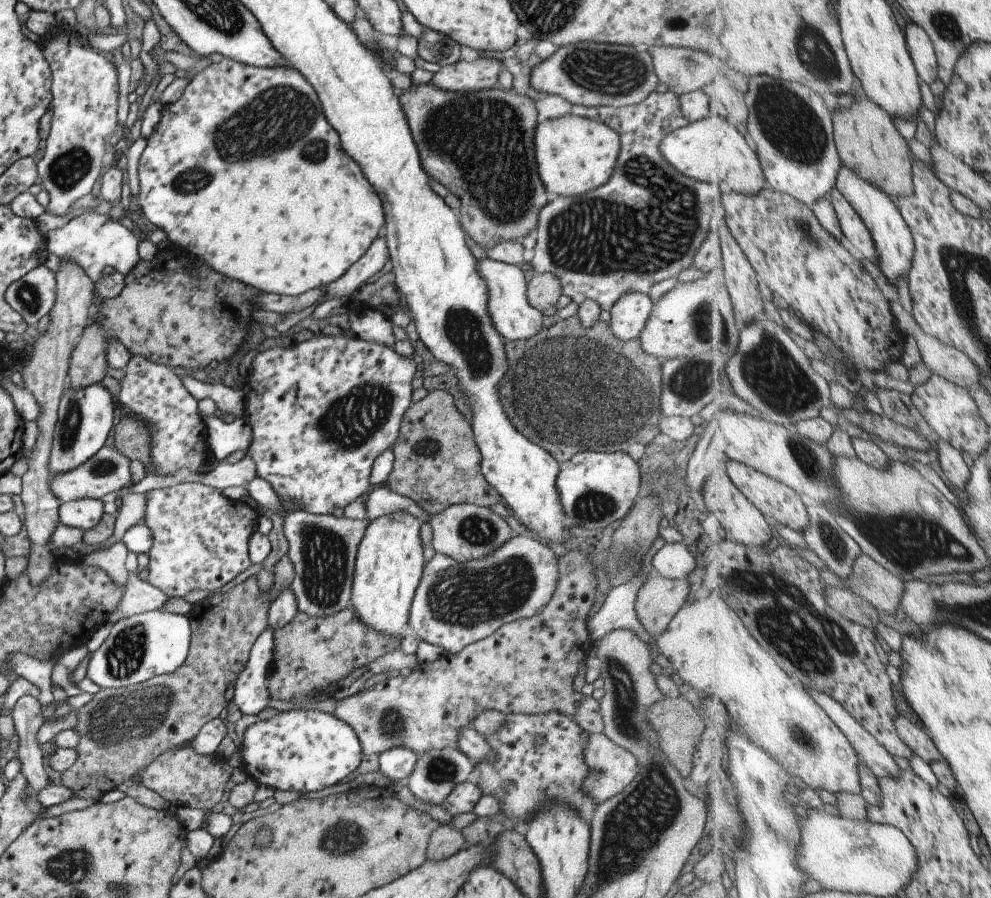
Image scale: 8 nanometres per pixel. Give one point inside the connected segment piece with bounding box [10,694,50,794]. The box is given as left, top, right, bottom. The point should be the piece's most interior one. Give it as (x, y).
(26, 715)

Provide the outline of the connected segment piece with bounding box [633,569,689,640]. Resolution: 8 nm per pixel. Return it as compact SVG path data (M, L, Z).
M652 569L636 594L633 610L646 635L655 640L667 628L671 617L688 599L687 580L663 578Z

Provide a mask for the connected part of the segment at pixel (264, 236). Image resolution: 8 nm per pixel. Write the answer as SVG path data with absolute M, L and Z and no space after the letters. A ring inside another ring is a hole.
M223 58L199 70L187 83L175 102L160 108L160 122L147 139L137 163L138 208L153 226L161 228L168 241L185 248L199 258L207 268L217 274L229 276L257 292L295 296L309 290L325 287L343 276L345 270L365 254L371 242L381 235L383 208L373 186L363 176L361 169L339 146L339 137L321 112L320 102L313 87L291 66L251 66Z

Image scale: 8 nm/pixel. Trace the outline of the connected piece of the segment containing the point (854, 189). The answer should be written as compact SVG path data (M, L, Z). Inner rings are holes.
M843 165L838 174L836 187L851 202L851 206L854 206L855 210L862 215L863 222L866 222L867 228L874 235L875 246L879 251L877 266L887 282L895 286L894 283L900 277L906 276L908 278L913 252L915 252L913 234L911 234L907 222L903 220L903 216L899 212L898 203L887 192L883 192L881 188L873 186L871 182L863 180L859 174L855 174L849 166Z

